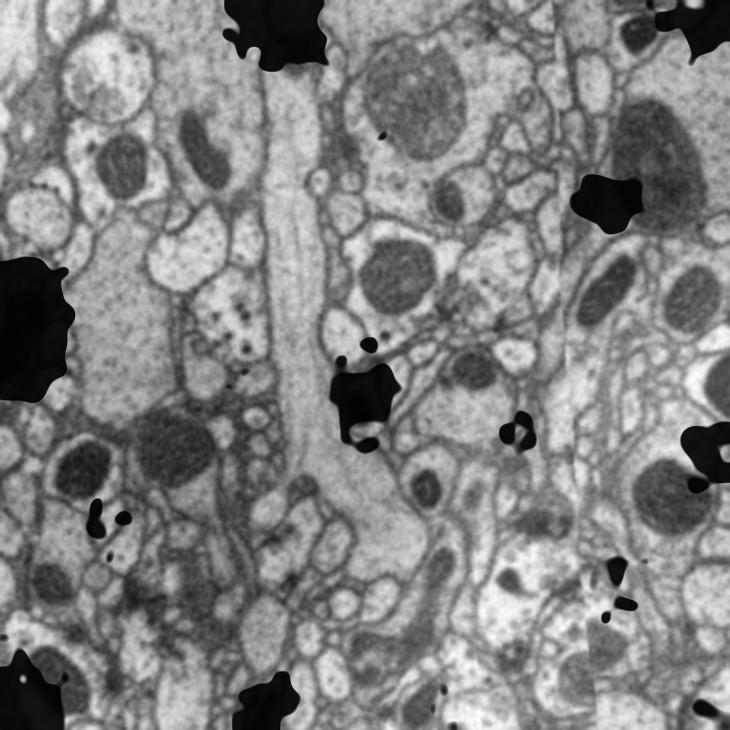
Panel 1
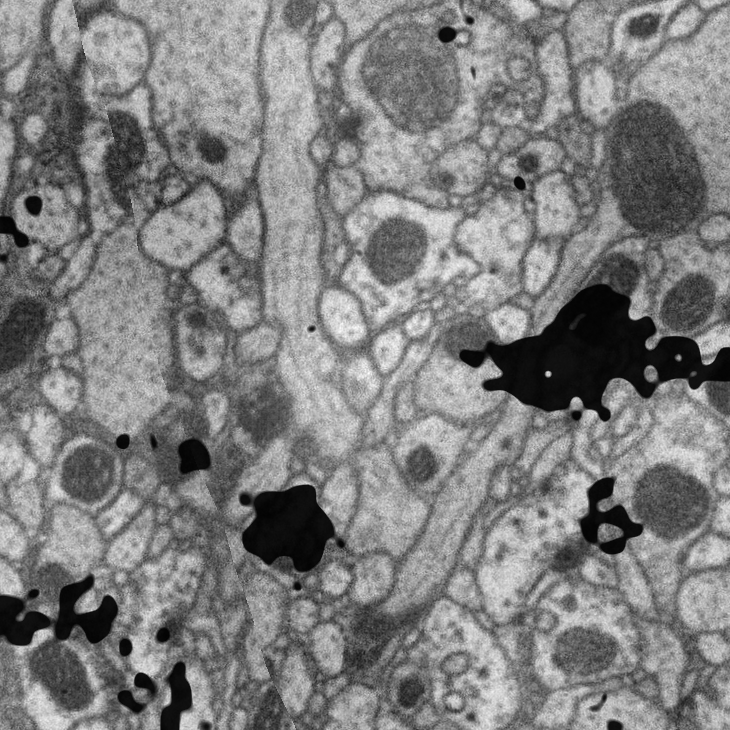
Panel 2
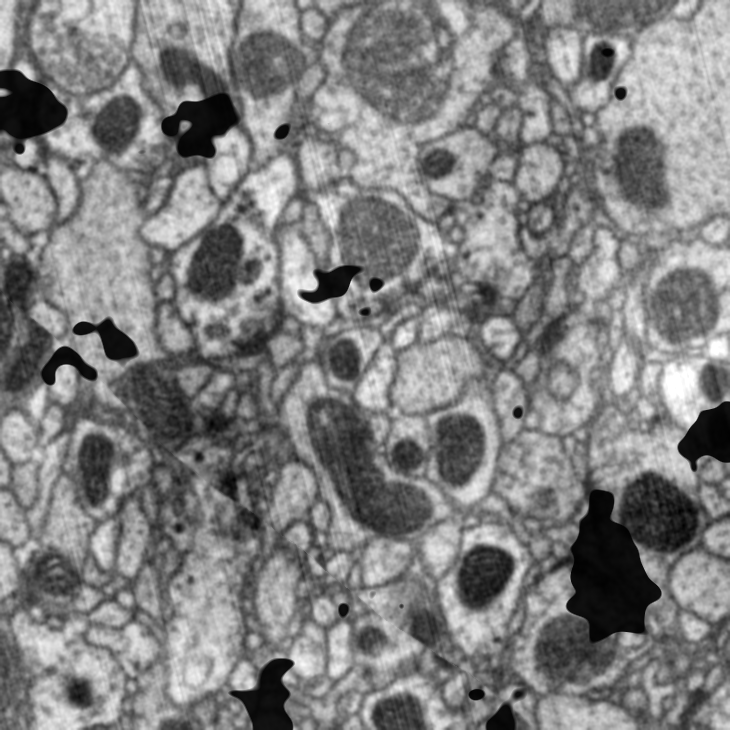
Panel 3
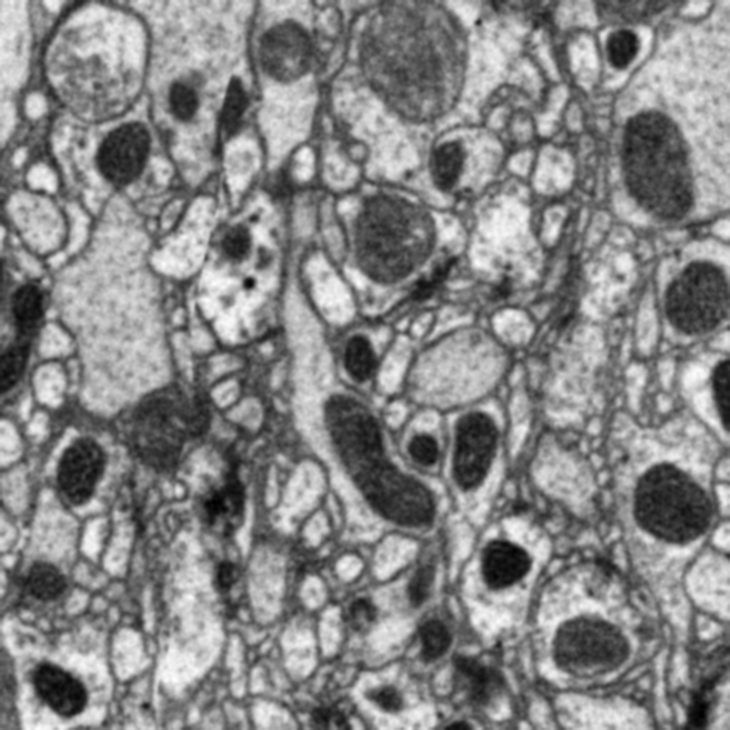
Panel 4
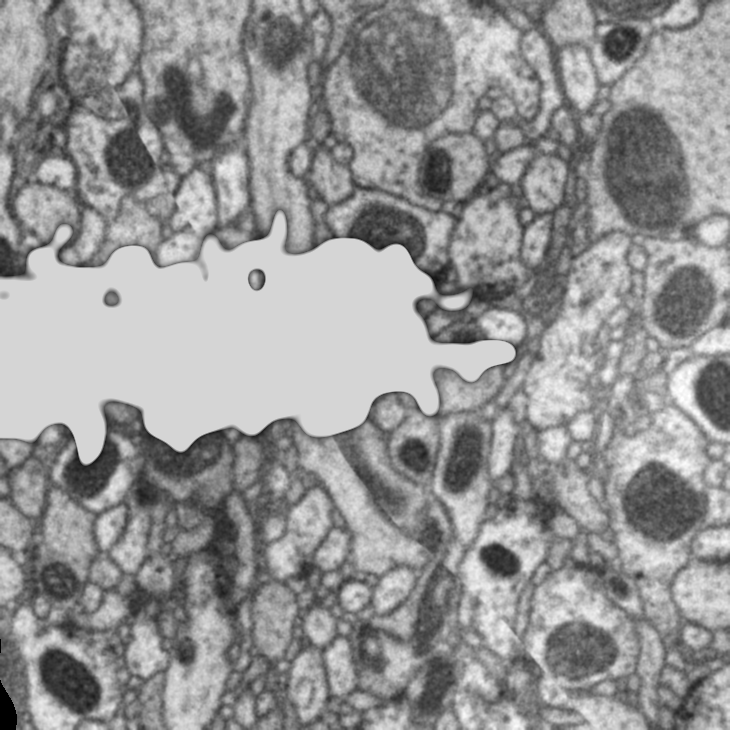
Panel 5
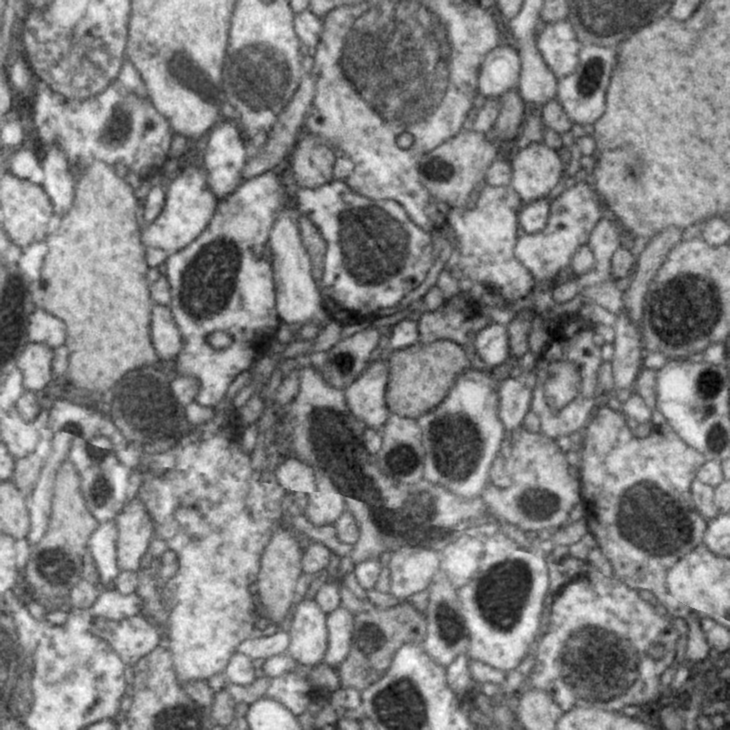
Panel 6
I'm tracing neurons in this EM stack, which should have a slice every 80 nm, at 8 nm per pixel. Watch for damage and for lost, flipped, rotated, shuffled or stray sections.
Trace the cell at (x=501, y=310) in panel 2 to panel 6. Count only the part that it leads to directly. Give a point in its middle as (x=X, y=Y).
(x=492, y=344)

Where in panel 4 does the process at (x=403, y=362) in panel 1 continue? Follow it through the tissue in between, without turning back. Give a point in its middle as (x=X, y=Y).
(x=392, y=373)

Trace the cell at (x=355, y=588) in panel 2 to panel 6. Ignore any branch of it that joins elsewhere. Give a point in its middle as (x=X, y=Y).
(x=413, y=569)

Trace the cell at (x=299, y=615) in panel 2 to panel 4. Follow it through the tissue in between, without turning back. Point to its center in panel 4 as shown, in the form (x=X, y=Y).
(x=313, y=594)

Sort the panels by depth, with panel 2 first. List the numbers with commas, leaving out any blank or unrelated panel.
2, 1, 5, 4, 3, 6

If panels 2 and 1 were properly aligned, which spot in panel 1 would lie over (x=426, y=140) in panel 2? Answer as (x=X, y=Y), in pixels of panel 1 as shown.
(x=432, y=170)

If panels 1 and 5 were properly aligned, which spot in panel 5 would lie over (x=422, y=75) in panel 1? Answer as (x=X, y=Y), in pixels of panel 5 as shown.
(x=411, y=47)

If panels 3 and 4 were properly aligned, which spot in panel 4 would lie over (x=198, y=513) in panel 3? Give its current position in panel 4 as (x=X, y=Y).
(x=188, y=488)

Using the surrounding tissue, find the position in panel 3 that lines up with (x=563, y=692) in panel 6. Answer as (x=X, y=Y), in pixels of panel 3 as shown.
(x=537, y=678)

